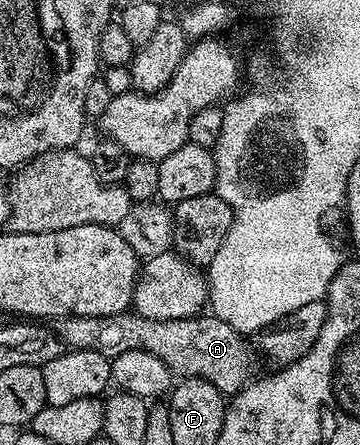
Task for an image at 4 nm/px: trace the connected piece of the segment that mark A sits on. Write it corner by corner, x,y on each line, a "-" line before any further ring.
136,313
99,317
67,315
56,320
55,330
62,344
74,351
98,351
110,357
119,351
131,353
131,349
151,353
159,357
159,361
163,361
163,365
167,365
174,376
211,381
211,385
215,385
215,389
219,389
226,397
232,397
243,390
254,374
254,352
250,340
248,343
245,340
248,338
242,332
236,331
227,325
227,321
218,319
212,313
192,315
175,321
155,321

